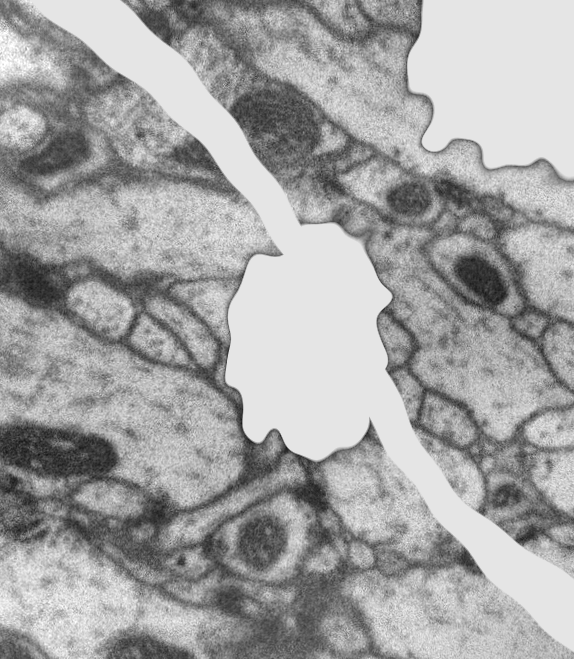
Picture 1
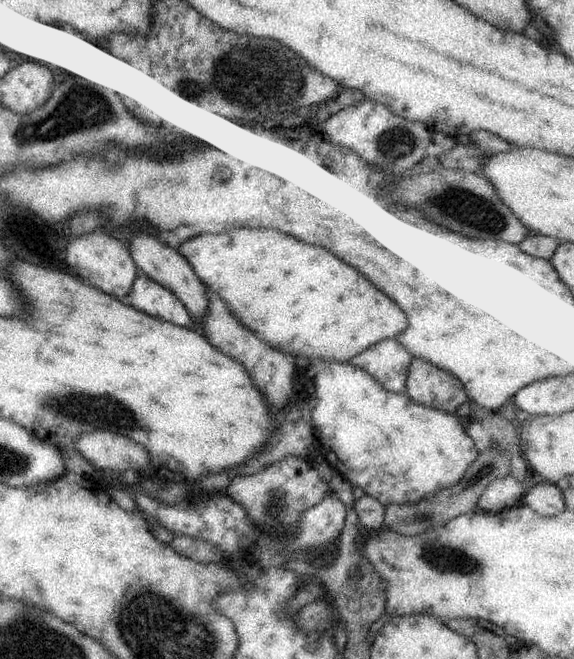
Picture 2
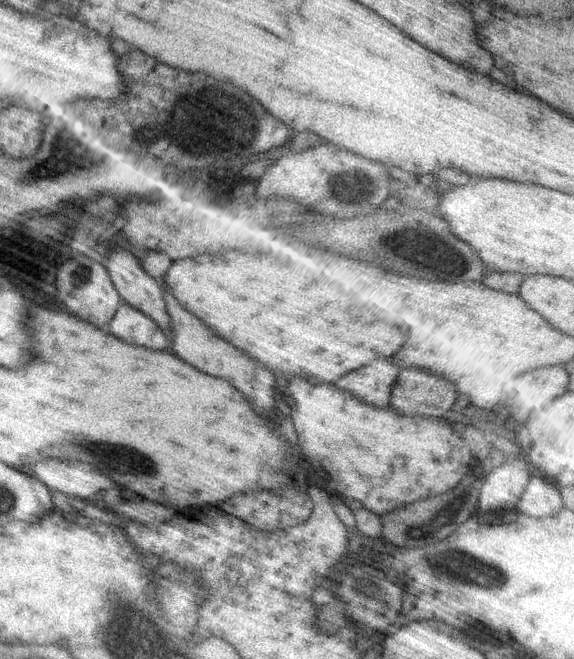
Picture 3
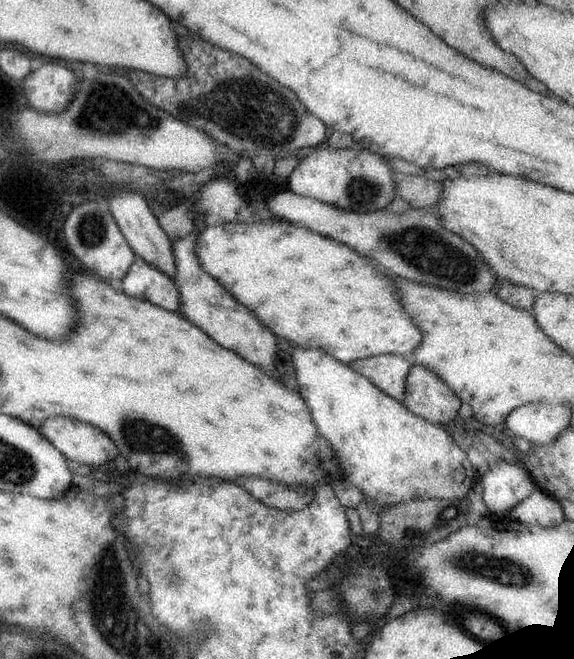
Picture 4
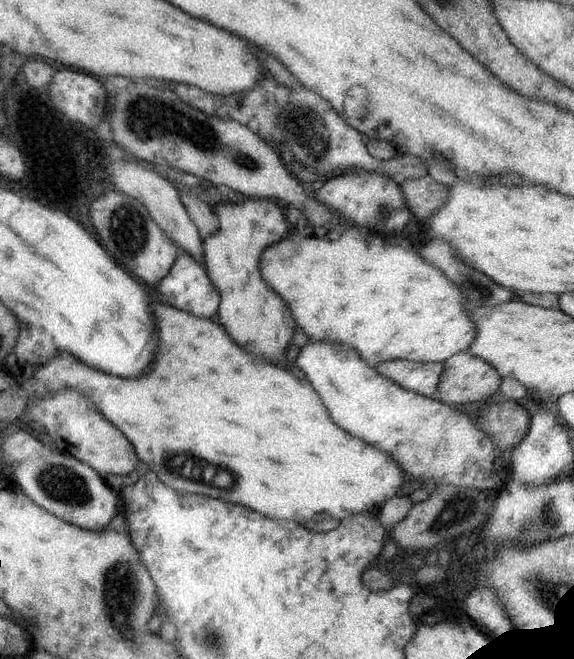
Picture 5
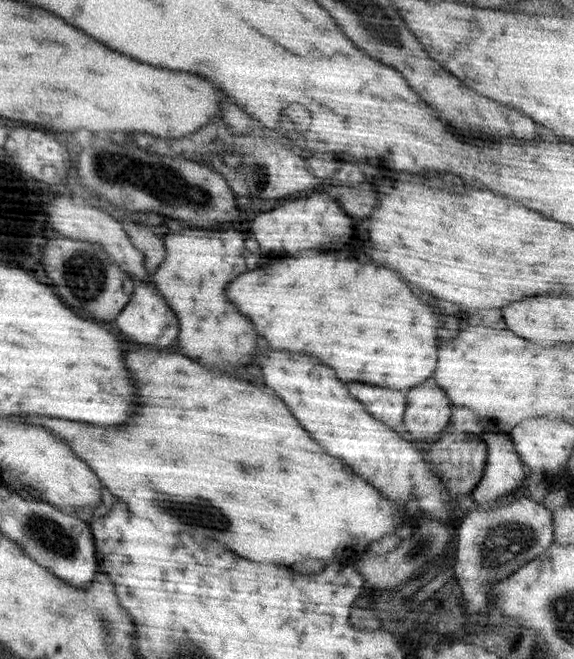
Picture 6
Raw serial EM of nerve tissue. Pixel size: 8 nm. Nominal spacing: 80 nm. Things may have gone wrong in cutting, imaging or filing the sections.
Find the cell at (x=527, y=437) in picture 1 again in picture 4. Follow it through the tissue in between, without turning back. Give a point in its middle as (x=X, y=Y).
(x=538, y=423)

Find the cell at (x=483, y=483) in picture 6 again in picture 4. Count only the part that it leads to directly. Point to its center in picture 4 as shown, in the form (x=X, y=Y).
(x=503, y=487)

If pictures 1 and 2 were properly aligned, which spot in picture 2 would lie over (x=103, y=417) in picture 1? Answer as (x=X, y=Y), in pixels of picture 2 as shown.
(x=113, y=372)

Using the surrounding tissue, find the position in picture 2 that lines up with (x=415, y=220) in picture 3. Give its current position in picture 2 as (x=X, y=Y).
(x=445, y=181)

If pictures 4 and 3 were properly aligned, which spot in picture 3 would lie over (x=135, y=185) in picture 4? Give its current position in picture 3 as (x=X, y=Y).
(x=115, y=225)

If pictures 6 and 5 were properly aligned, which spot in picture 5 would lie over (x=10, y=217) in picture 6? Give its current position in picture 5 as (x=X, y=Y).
(x=53, y=156)

